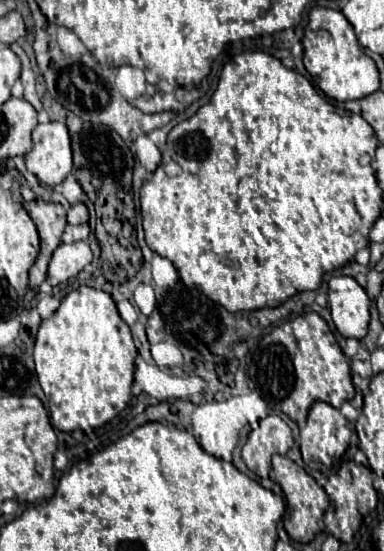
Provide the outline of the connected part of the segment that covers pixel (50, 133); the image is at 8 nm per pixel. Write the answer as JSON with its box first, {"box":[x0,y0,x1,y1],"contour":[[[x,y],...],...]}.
{"box":[24,121,72,187],"contour":[[[48,121],[36,125],[32,143],[32,151],[24,157],[28,171],[48,187],[58,185],[72,171],[72,149],[66,123]]]}

